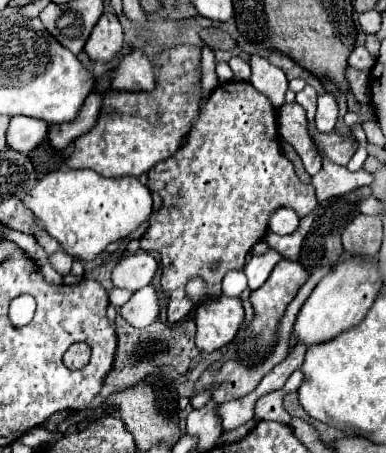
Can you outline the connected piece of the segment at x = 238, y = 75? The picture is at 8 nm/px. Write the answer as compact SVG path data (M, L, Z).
M235 56L235 58L229 60L229 66L231 66L231 70L233 70L233 80L243 80L243 82L249 80L249 76L251 76L251 66L249 66L249 62L245 62L243 58Z

